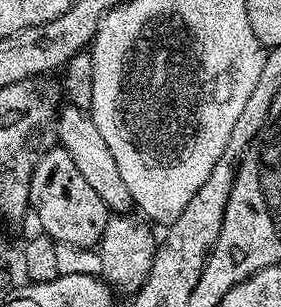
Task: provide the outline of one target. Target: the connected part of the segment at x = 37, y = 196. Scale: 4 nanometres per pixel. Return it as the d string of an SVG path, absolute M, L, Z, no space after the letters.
M61 146L46 151L35 166L31 178L31 203L33 211L39 214L42 234L54 239L56 243L68 243L78 247L95 247L105 233L109 212L105 201L97 197L97 192L85 181L81 169Z

